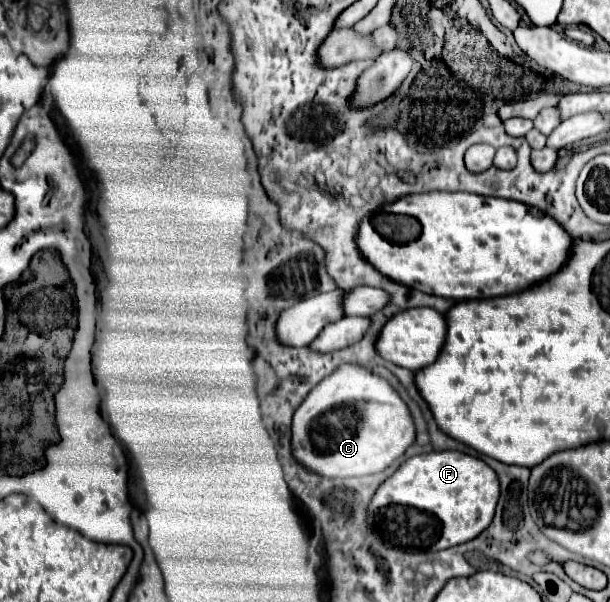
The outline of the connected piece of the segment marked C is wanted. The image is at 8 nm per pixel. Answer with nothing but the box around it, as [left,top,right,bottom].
[293,364,415,478]

